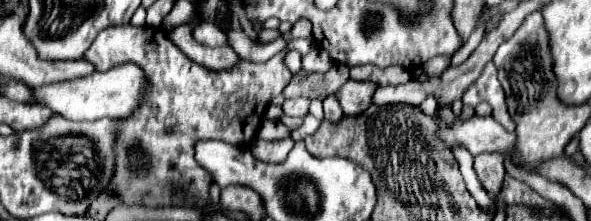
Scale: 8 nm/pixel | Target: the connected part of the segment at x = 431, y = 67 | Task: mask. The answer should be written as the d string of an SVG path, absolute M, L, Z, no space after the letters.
M452 55L432 57L430 61L426 61L426 63L422 65L422 71L424 71L426 75L438 75L438 73L442 73L442 71L450 65L450 61L452 61Z

